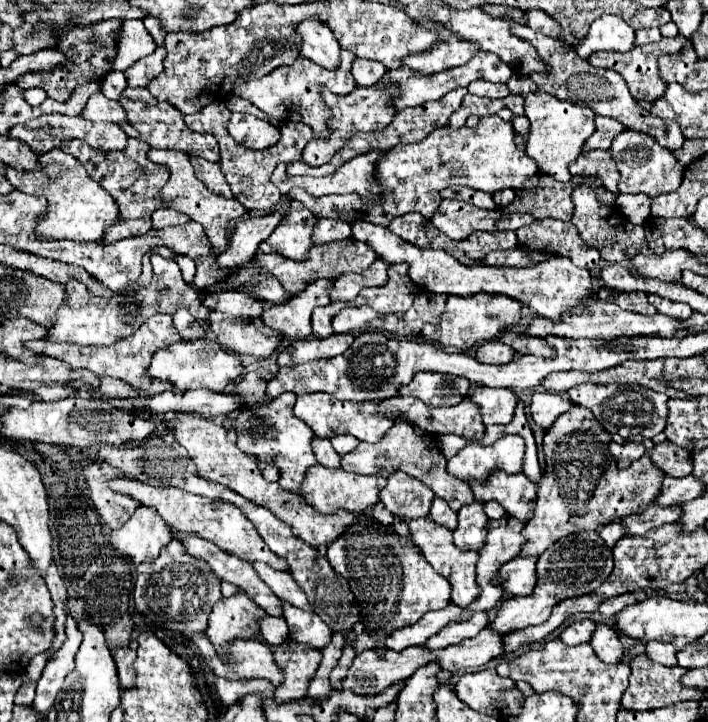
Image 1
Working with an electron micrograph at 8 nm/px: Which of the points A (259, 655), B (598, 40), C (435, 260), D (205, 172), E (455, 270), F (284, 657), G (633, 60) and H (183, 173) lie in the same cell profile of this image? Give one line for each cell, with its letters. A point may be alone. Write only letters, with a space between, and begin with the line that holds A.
A
B
C E
D
F
G
H

